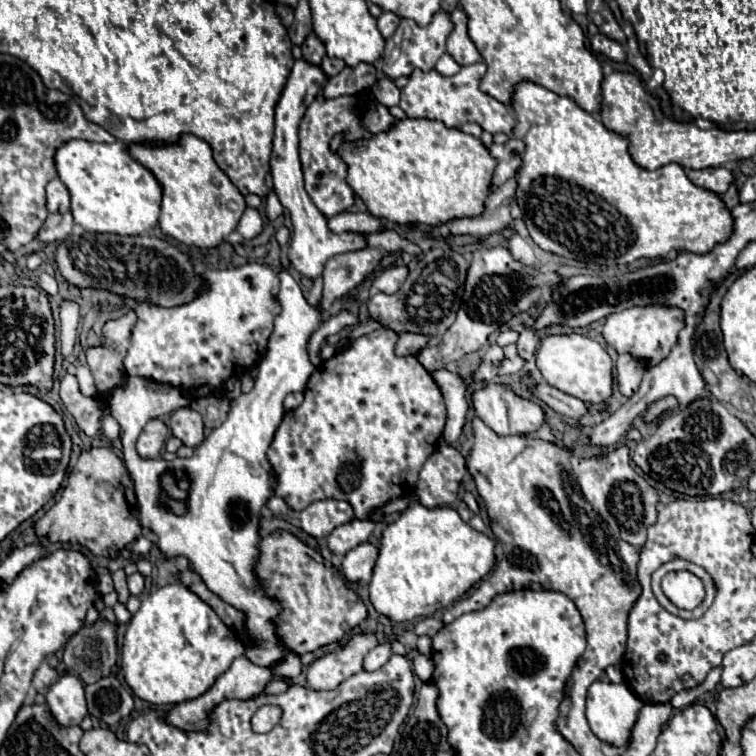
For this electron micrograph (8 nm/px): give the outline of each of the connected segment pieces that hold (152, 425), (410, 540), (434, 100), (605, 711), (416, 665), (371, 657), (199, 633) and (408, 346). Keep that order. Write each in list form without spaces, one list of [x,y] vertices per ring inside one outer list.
[[[151,419],[139,435],[139,455],[159,457],[167,435],[169,435],[169,427],[161,419]]]
[[[413,497],[413,505],[401,513],[401,517],[393,523],[387,525],[387,529],[383,531],[383,537],[381,537],[381,547],[379,547],[379,559],[375,563],[375,569],[373,569],[373,579],[369,583],[369,595],[371,595],[371,603],[375,605],[375,609],[379,613],[383,613],[385,617],[393,619],[393,621],[411,621],[411,619],[417,619],[417,617],[431,617],[435,611],[439,609],[445,609],[449,607],[453,601],[457,601],[459,597],[463,597],[475,583],[479,583],[491,569],[495,567],[495,541],[479,531],[475,531],[469,523],[465,523],[455,509],[451,507],[433,507],[433,509],[427,509],[423,505],[419,505],[417,497]]]
[[[485,61],[465,65],[457,75],[451,75],[451,77],[441,75],[435,69],[431,71],[415,69],[415,73],[409,75],[409,83],[401,89],[399,107],[413,119],[433,119],[433,121],[445,123],[447,127],[457,127],[457,129],[463,123],[473,121],[473,123],[479,123],[483,131],[489,131],[493,135],[495,133],[511,135],[515,129],[515,117],[511,109],[479,89],[479,83],[485,77],[485,73],[487,73]]]
[[[595,681],[589,687],[589,695],[587,695],[587,721],[591,725],[591,731],[601,741],[615,747],[627,747],[631,743],[631,733],[637,723],[641,707],[643,707],[643,701],[625,683],[615,685],[605,681]]]
[[[419,655],[415,661],[413,661],[413,671],[417,673],[417,677],[421,679],[421,681],[429,681],[431,679],[431,675],[433,675],[433,661],[431,661],[431,657],[427,657],[427,655]]]
[[[381,643],[381,645],[377,645],[375,649],[371,649],[371,653],[367,653],[365,671],[375,671],[375,669],[379,669],[383,663],[389,661],[391,655],[393,655],[391,643]]]
[[[169,583],[149,593],[131,617],[121,649],[121,671],[139,699],[171,705],[203,695],[243,655],[243,643],[201,597],[183,583]]]
[[[401,333],[395,353],[399,355],[417,355],[417,351],[421,351],[423,347],[427,347],[427,343],[431,341],[429,335],[423,333]]]

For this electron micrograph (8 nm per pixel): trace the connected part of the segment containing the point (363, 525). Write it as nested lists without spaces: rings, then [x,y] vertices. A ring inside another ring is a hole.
[[[359,519],[351,521],[347,525],[341,525],[327,537],[327,547],[337,555],[345,555],[359,543],[367,541],[374,527],[375,525],[371,521],[359,521]]]

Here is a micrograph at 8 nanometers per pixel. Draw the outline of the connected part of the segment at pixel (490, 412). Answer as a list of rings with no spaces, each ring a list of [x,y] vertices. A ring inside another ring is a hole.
[[[487,383],[481,389],[473,391],[471,395],[473,399],[473,407],[475,413],[483,419],[483,423],[487,427],[491,427],[497,435],[529,435],[535,433],[545,421],[547,415],[543,411],[543,407],[531,399],[519,397],[511,391],[509,385],[501,385],[501,383]]]

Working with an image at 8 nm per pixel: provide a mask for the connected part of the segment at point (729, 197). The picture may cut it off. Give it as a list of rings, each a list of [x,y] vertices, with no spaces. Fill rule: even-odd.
[[[735,181],[729,185],[729,189],[721,195],[723,199],[725,199],[725,205],[729,207],[729,209],[733,209],[737,203],[739,203],[739,189],[737,189],[737,185],[735,185]]]

